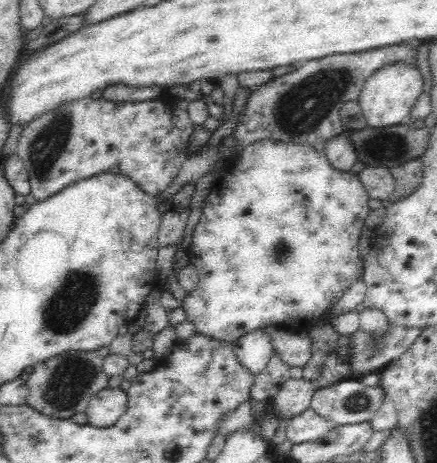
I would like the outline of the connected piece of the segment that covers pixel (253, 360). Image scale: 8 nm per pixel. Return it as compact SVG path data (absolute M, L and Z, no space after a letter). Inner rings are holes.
M262 329L240 336L232 342L232 346L242 366L250 369L255 375L268 364L274 354L270 337Z

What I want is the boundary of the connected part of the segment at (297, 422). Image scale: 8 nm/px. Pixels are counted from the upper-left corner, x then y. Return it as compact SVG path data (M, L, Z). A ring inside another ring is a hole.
M311 408L287 418L285 423L286 438L293 445L318 440L330 430L329 422Z

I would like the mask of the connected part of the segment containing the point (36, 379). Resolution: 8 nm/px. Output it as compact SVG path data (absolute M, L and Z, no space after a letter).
M70 349L68 352L54 355L45 361L32 365L32 372L24 380L29 390L27 404L42 414L63 419L70 419L79 412L85 412L90 399L107 386L109 378L104 374L102 365L103 358L100 358L96 351L78 349Z

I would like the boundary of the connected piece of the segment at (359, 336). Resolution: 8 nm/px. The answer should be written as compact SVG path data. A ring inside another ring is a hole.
M392 325L382 338L374 339L366 333L356 332L351 336L350 369L353 376L363 377L386 366L390 361L404 354L418 336L420 329L402 328Z

